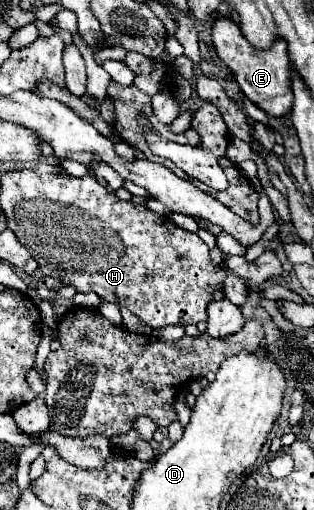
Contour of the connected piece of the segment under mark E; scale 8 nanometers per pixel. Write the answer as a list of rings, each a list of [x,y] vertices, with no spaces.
[[[229,17],[215,19],[213,27],[211,27],[211,35],[213,35],[213,45],[217,49],[217,55],[233,71],[245,97],[249,101],[253,101],[255,105],[259,105],[269,115],[275,115],[275,117],[287,115],[293,105],[291,61],[289,61],[289,53],[287,53],[287,41],[275,39],[269,49],[255,49],[241,33],[241,27]]]

